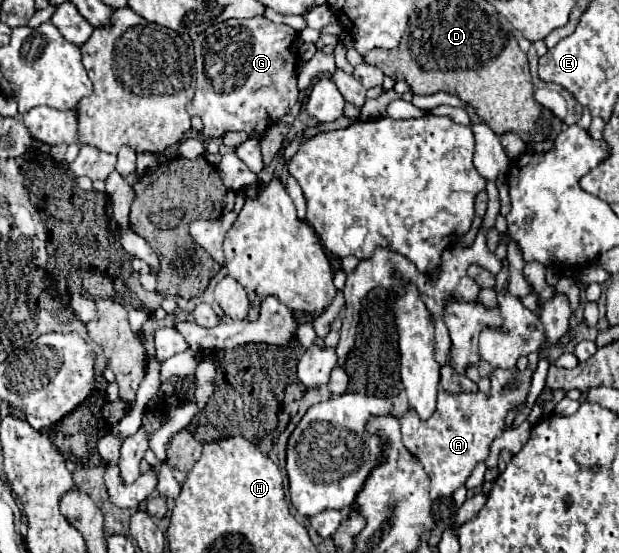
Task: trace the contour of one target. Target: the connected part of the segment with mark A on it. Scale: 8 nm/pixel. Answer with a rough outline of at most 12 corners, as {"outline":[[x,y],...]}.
{"outline":[[493,369],[489,393],[439,387],[427,421],[401,415],[403,445],[433,499],[453,495],[529,395],[525,371]]}

